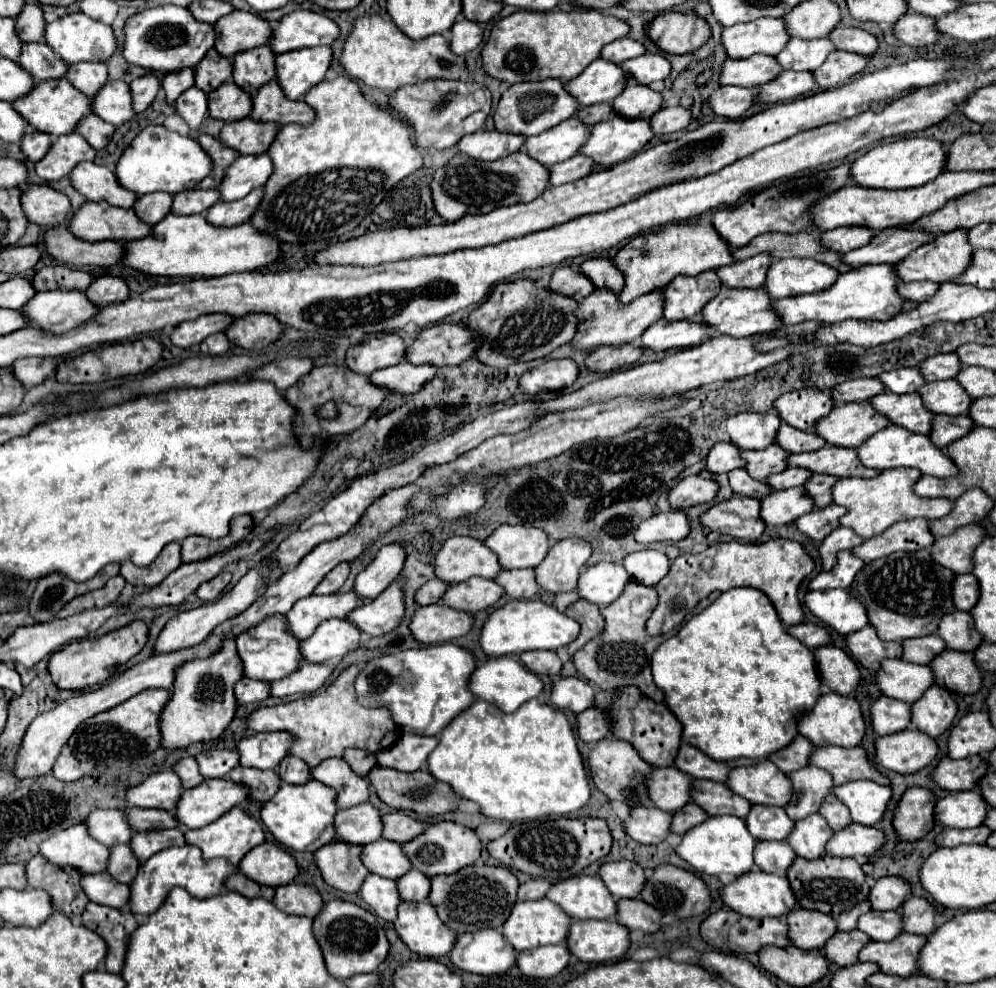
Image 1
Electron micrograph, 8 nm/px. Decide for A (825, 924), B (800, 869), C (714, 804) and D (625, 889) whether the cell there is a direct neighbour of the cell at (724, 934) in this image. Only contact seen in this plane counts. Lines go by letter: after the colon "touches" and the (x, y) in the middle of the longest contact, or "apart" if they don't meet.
A: touches (787, 930)
B: apart
C: apart
D: apart

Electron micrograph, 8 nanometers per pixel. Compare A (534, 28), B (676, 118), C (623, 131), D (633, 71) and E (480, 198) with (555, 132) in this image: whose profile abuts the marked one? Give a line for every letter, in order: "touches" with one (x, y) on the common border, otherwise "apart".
A: apart
B: apart
C: touches (584, 141)
D: apart
E: touches (534, 159)

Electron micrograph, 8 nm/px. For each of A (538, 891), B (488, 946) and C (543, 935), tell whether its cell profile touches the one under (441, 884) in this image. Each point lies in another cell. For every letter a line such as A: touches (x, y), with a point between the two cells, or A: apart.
A: touches (517, 892)
B: touches (479, 930)
C: touches (509, 914)

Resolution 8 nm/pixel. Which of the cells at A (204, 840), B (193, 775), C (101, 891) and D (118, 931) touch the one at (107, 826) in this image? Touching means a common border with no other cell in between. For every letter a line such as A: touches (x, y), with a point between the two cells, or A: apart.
A: apart
B: apart
C: apart
D: apart

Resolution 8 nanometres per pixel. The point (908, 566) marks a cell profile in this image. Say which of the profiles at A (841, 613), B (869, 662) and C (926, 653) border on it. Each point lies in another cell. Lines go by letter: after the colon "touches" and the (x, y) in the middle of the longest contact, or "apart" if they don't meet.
A: touches (859, 603)
B: touches (878, 635)
C: touches (917, 636)

